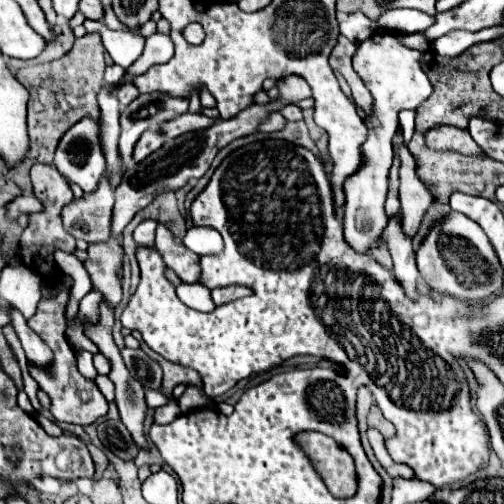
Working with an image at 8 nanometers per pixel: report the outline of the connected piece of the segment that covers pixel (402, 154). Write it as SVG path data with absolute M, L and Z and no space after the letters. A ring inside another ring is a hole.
M400 131L394 135L392 145L400 159L398 177L400 177L400 203L402 203L402 213L404 213L404 231L406 231L406 237L414 239L428 207L432 205L432 193L416 177L414 157L408 151Z

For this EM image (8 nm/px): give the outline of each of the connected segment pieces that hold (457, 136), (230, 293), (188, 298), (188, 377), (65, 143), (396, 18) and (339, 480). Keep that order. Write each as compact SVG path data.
M436 127L426 133L426 145L430 149L440 149L440 151L458 151L462 155L472 155L472 157L484 157L482 149L474 143L468 131L456 129L456 127Z
M231 285L219 288L219 294L211 295L216 306L228 303L238 298L242 298L252 294L252 289L242 285Z
M182 283L180 287L176 287L176 293L178 293L178 299L192 309L198 309L204 313L214 309L214 303L210 299L210 289L206 289L204 285L200 287L200 283L192 283L192 285Z
M133 331L132 335L139 341L140 348L152 359L156 359L164 371L164 393L166 395L172 395L172 389L180 383L184 385L196 385L196 387L202 387L202 381L200 381L200 375L194 371L194 369L184 369L182 365L176 365L172 361L166 361L164 357L160 357L157 353L152 351L146 343L142 340L142 336L138 331Z
M88 117L78 121L60 139L54 165L64 177L80 185L84 193L94 193L106 171L106 159L98 139L98 123Z
M390 9L382 13L378 25L398 31L398 33L412 35L412 33L420 33L428 29L428 25L434 25L434 17L414 11L414 9Z
M300 433L298 441L334 497L346 499L356 493L356 471L348 451L322 433Z

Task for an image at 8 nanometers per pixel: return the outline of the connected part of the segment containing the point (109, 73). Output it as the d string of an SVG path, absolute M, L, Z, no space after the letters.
M110 65L110 67L106 67L106 85L116 85L116 83L122 79L124 73L126 73L126 71L124 71L120 65Z

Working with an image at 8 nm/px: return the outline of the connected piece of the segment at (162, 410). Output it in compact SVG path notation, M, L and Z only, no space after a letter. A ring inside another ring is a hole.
M170 401L168 405L156 409L156 423L172 423L176 415L180 415L178 403L176 401Z

